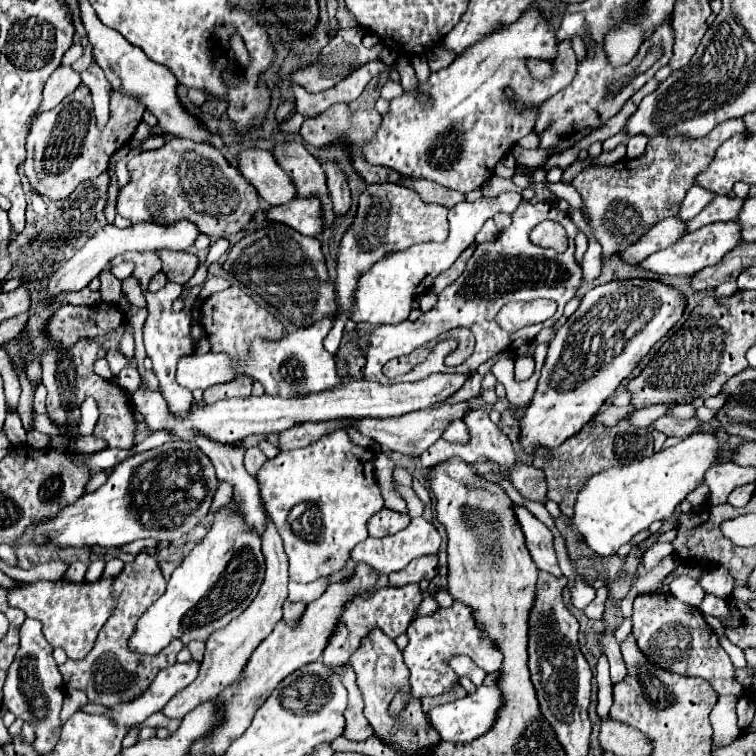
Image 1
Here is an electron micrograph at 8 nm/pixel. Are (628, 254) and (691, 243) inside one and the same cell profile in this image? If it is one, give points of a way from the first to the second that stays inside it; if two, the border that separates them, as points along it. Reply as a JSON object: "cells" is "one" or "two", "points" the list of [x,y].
{"cells":"two","points":[[639,263],[642,263],[654,252],[659,252],[675,244],[687,233]]}

